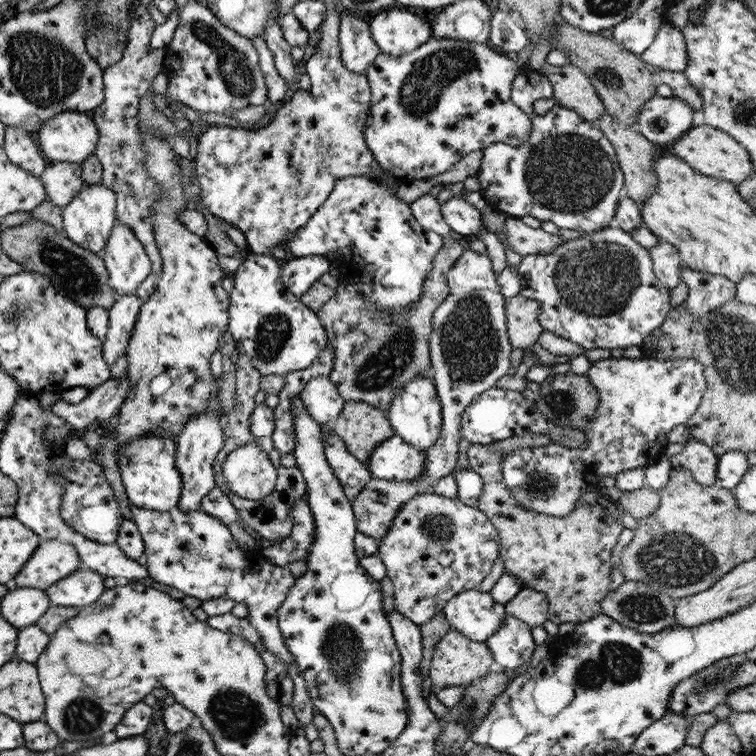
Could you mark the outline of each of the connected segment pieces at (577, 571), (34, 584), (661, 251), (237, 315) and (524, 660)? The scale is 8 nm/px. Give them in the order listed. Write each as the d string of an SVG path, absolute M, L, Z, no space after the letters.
M472 444L468 450L469 466L482 476L483 490L478 498L480 509L491 521L499 535L498 558L504 563L504 572L518 577L524 588L544 593L549 602L549 619L554 624L564 622L586 622L590 618L600 614L600 600L610 593L612 578L612 548L616 546L619 536L625 529L622 524L624 510L612 500L608 500L600 494L598 488L594 491L584 492L572 514L562 518L547 516L528 508L522 508L516 504L514 496L508 492L504 478L502 478L503 453L491 450L491 446L484 444Z
M41 540L24 568L12 580L12 587L46 590L83 567L78 551L69 542Z
M662 241L649 251L657 282L668 290L676 288L681 282L679 251L672 244Z
M249 252L240 267L231 276L234 278L234 290L230 292L228 330L244 350L250 364L261 375L285 375L294 370L308 368L320 351L327 345L327 336L316 311L304 306L299 298L285 289L281 282L282 262L275 260L269 254L254 254Z
M507 612L500 629L485 643L492 651L495 666L509 674L526 667L537 645L533 640L532 627Z

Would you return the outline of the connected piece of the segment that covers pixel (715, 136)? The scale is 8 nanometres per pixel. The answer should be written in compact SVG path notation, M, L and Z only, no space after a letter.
M708 124L692 126L684 136L672 142L672 155L687 162L696 172L728 182L743 181L755 170L748 151L729 134Z

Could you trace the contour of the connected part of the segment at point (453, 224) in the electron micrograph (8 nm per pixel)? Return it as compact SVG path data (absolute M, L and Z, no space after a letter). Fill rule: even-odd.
M455 195L444 202L441 205L441 212L446 224L458 234L478 236L484 230L482 212L460 195Z

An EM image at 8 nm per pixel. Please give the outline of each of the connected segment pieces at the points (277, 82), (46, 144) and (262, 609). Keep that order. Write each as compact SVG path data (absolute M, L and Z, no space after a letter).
M260 35L252 37L252 44L259 55L259 65L265 78L268 100L274 104L274 108L283 104L284 100L290 96L286 79L278 73L275 67L272 52L267 48L266 41Z
M70 110L46 119L36 132L35 139L49 164L81 164L93 154L99 134L88 113Z
M130 503L130 514L145 544L143 563L148 569L150 582L172 586L185 595L208 602L214 598L228 597L234 602L246 602L247 619L252 622L268 652L284 662L288 676L294 682L292 710L303 726L314 720L312 699L306 689L306 679L298 669L294 655L288 651L278 624L278 607L296 582L288 566L280 567L264 562L257 555L238 546L228 526L208 511L196 509L182 511L172 507L168 511L144 509Z

